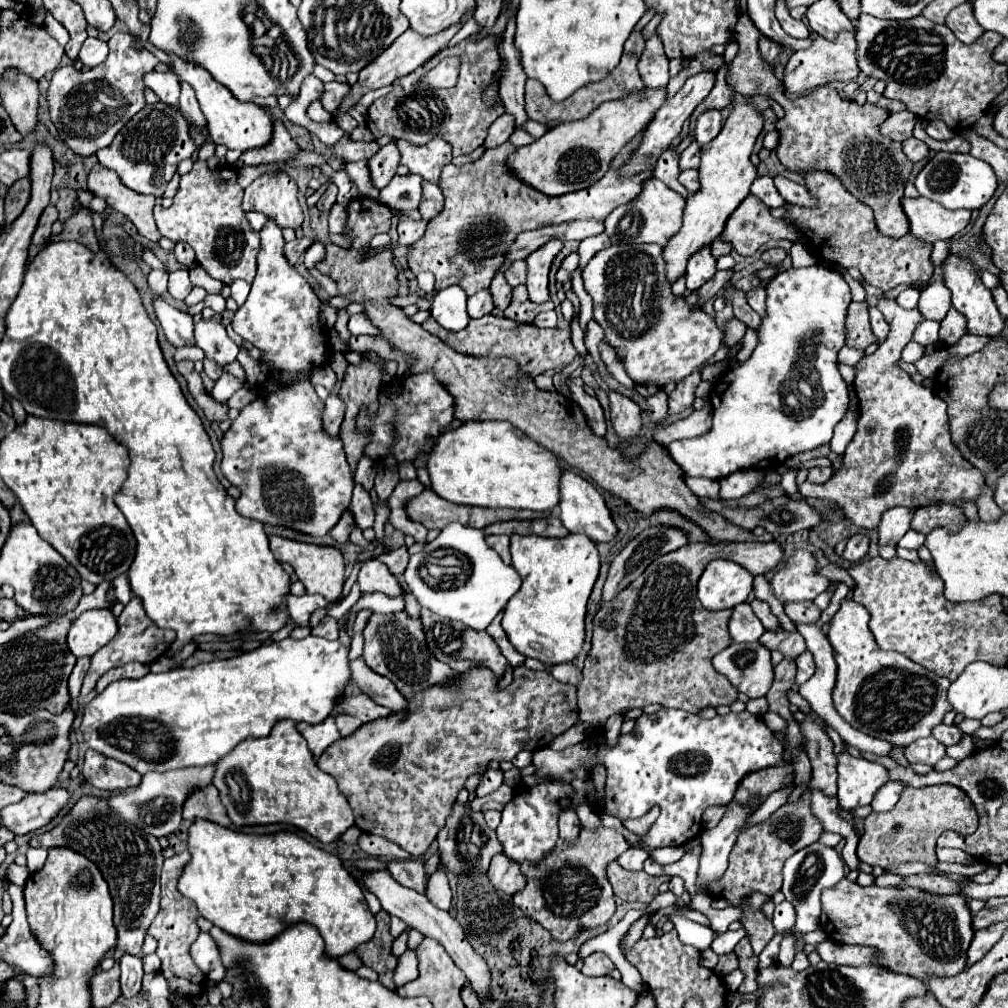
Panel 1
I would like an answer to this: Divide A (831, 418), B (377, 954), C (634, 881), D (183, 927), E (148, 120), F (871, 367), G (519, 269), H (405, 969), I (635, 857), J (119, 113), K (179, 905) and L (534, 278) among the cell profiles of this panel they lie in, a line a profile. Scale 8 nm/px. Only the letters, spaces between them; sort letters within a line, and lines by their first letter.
A
B
C
D K
E
F
G
H
I
J
L

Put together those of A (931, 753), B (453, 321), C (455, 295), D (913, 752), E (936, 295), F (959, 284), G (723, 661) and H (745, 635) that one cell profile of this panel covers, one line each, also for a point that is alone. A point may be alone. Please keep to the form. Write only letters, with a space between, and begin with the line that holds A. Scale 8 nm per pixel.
A D
B C
E
F
G
H

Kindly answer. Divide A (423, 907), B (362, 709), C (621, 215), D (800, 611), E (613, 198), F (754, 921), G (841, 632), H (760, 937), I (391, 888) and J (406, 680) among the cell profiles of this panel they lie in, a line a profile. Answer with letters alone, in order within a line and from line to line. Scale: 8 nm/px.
A I
B
C
D
E
F H
G
J

